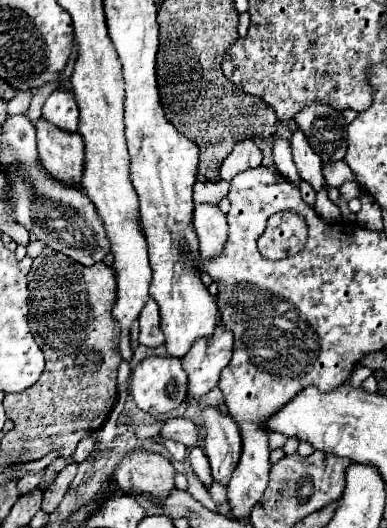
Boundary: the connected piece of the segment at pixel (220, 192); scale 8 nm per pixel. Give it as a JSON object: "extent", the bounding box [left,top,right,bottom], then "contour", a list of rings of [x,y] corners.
{"extent":[194,181,230,205],"contour":[[[196,181],[194,185],[194,203],[212,203],[212,205],[218,205],[220,199],[224,199],[228,195],[228,189],[230,189],[230,183],[226,181],[216,181],[216,183],[210,183],[210,181]]]}

